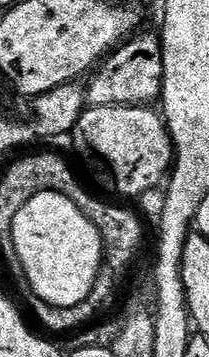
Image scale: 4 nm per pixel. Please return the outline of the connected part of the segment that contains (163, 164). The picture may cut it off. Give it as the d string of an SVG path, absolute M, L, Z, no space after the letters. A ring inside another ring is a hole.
M111 104L85 107L78 133L112 167L116 188L124 196L144 196L169 179L174 163L172 135L163 115L152 106Z

